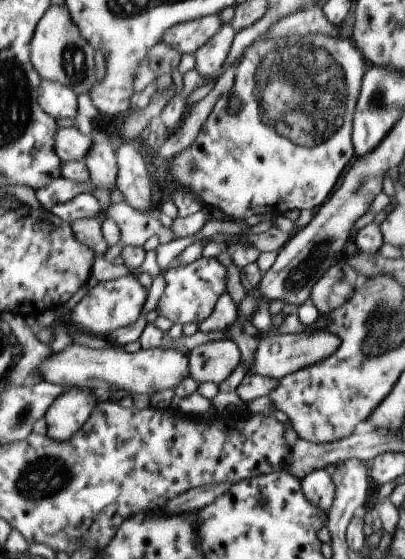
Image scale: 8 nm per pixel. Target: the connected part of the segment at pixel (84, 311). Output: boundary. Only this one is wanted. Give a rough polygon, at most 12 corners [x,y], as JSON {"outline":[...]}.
{"outline":[[128,272],[97,281],[69,326],[106,339],[136,322],[147,293]]}

